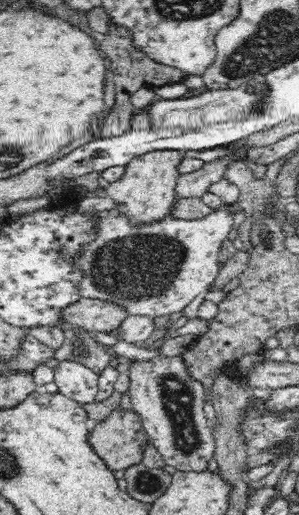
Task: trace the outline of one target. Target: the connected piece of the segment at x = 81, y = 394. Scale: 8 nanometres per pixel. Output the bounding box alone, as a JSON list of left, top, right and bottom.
[54,362,99,404]

